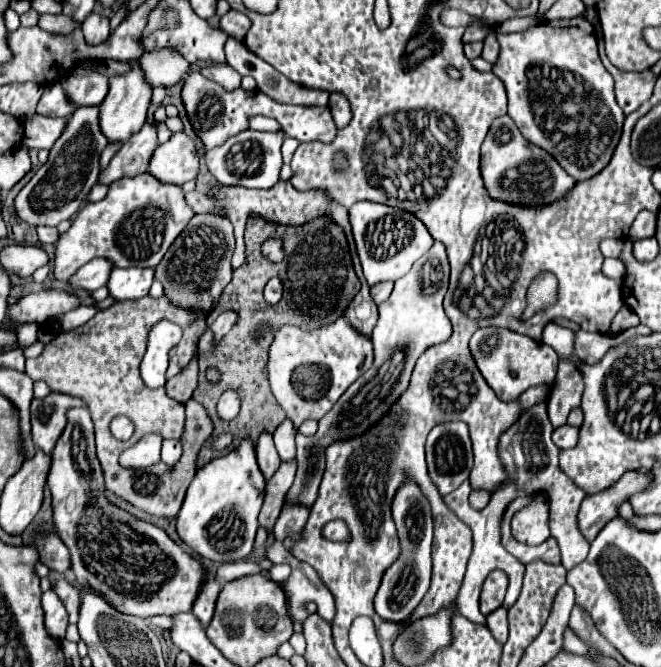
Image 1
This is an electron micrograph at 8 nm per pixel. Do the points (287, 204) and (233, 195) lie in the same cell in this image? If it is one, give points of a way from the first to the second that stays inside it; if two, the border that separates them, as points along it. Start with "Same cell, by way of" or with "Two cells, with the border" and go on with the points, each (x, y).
Same cell, by way of (279, 193)

